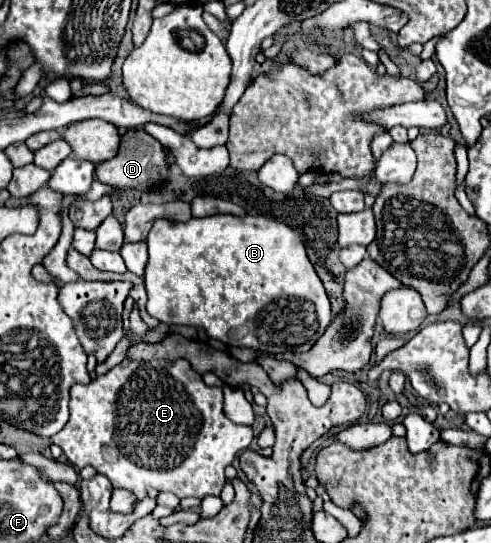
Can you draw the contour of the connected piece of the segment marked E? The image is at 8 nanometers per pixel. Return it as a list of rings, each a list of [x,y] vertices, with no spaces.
[[[124,360],[122,364],[114,366],[112,370],[108,370],[106,374],[102,376],[96,376],[90,384],[74,384],[70,388],[70,420],[66,424],[66,428],[58,434],[54,434],[52,442],[56,446],[60,446],[66,454],[66,458],[76,466],[76,468],[84,468],[84,466],[94,466],[98,474],[104,474],[110,478],[112,486],[114,488],[126,488],[130,492],[134,492],[138,496],[138,500],[144,498],[146,490],[148,488],[156,488],[158,492],[174,492],[178,498],[186,498],[186,496],[196,496],[196,498],[204,498],[208,494],[212,496],[220,496],[224,484],[226,484],[226,476],[224,476],[224,470],[226,466],[232,464],[232,460],[236,458],[236,454],[240,450],[244,450],[246,446],[250,446],[254,434],[252,434],[252,428],[246,428],[246,426],[238,426],[234,422],[230,422],[226,416],[224,416],[224,396],[222,396],[222,388],[218,386],[206,386],[202,382],[202,376],[198,372],[192,370],[192,366],[186,362],[186,360],[174,360],[174,362],[166,362],[166,360],[150,360],[150,362],[144,362],[144,360]]]

